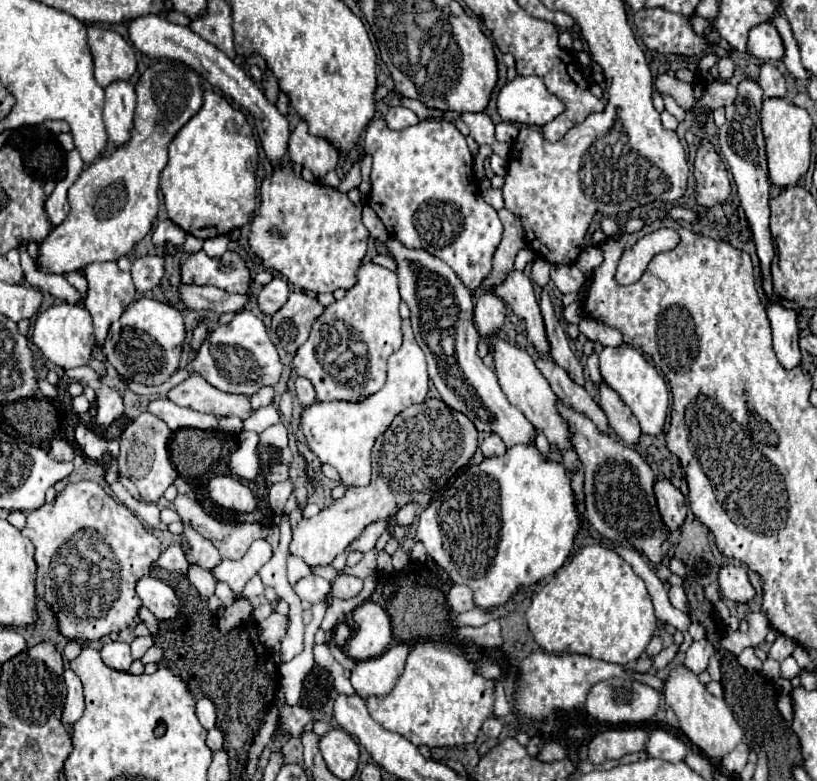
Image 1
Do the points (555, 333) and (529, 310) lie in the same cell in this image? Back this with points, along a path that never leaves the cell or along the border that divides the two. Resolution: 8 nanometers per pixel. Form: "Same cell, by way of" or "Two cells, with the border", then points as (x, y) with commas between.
Two cells, with the border (538, 291), (538, 304), (544, 319), (547, 339), (550, 343), (550, 358)

